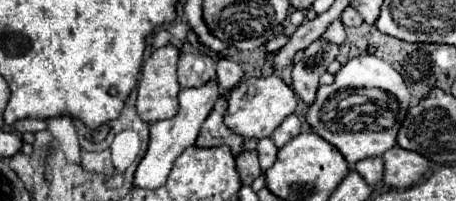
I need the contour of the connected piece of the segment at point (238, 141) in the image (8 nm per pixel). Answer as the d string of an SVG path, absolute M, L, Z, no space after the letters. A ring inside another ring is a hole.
M219 97L219 101L215 103L211 115L205 119L201 133L197 137L197 147L219 147L219 145L229 145L231 153L237 157L241 153L241 145L243 145L243 137L235 135L233 131L229 131L223 125L223 113L225 113L227 101L225 97Z

